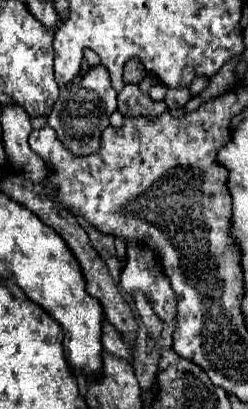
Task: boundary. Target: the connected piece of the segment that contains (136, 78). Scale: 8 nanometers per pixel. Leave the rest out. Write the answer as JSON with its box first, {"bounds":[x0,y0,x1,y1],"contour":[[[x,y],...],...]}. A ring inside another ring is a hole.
{"bounds":[124,60,146,84],"contour":[[[130,60],[126,66],[124,66],[124,84],[140,84],[146,76],[146,70],[144,66],[140,64],[140,60]]]}

